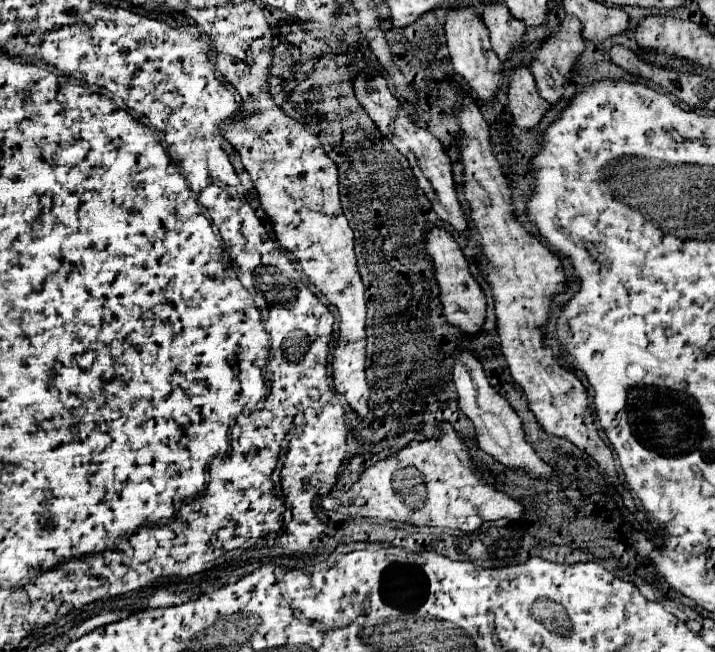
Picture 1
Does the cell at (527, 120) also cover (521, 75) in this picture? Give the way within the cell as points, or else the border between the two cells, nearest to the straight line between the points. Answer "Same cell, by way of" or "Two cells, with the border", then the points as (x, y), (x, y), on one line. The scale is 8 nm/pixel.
Same cell, by way of (521, 97)

